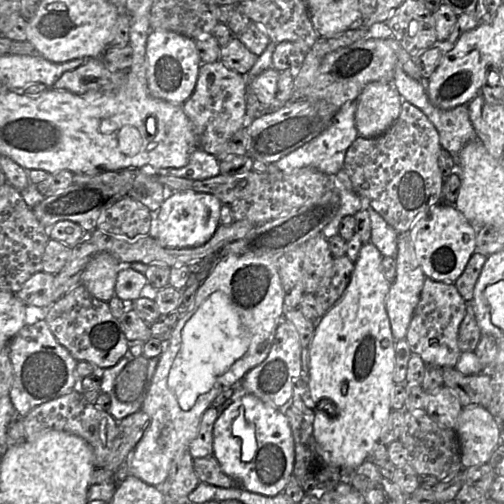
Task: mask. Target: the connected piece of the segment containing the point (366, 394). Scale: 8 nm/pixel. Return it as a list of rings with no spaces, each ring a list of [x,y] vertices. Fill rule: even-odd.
[[[368,242],[363,244],[350,282],[338,302],[316,323],[315,334],[309,351],[310,388],[318,406],[313,415],[313,434],[316,442],[325,451],[331,462],[343,471],[352,473],[366,459],[380,436],[393,411],[391,406],[394,388],[396,342],[391,331],[386,310],[386,299],[390,283],[382,273],[383,255],[377,247]],[[329,399],[335,406],[335,413],[329,415],[320,408],[320,401]]]

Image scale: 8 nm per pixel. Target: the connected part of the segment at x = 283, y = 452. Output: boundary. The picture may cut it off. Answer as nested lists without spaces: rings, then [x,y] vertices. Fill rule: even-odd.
[[[251,393],[230,404],[213,426],[213,456],[221,469],[244,489],[275,496],[293,474],[294,440],[284,408],[275,408]]]

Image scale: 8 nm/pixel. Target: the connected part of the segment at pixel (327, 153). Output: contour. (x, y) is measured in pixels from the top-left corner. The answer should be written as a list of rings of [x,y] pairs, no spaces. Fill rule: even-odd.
[[[356,99],[344,103],[338,109],[330,125],[322,133],[311,141],[282,157],[275,162],[274,165],[279,170],[284,172],[291,172],[297,168],[310,166],[325,174],[336,175],[344,167],[344,159],[347,149],[359,136],[355,124],[356,107]]]

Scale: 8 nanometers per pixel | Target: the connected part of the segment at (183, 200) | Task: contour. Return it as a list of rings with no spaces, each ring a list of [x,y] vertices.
[[[185,190],[169,192],[159,210],[154,213],[148,236],[167,248],[190,248],[205,244],[218,228],[221,201],[209,193]]]

